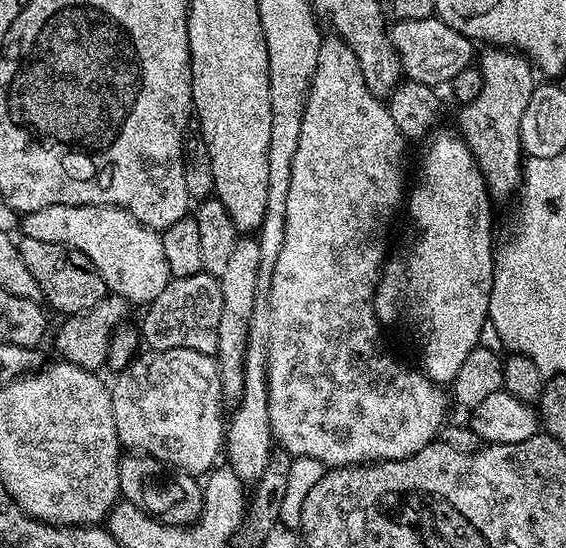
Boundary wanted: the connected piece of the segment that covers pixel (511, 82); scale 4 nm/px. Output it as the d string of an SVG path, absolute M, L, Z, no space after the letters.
M490 46L486 51L483 89L472 102L461 105L457 135L468 145L491 197L510 196L522 187L524 153L520 138L520 120L536 85L535 69L529 59L517 50Z

